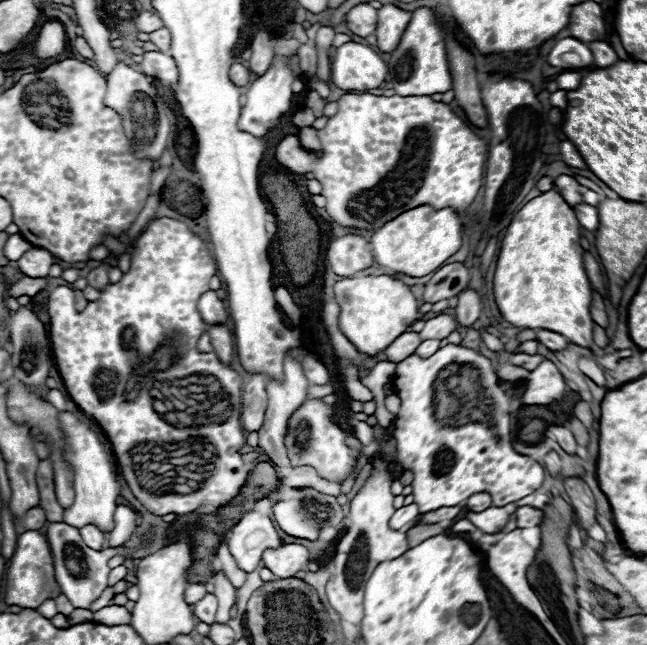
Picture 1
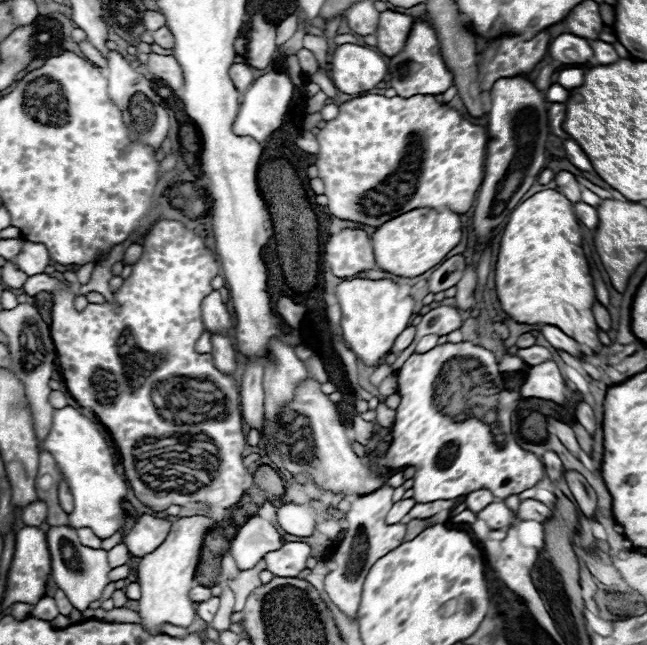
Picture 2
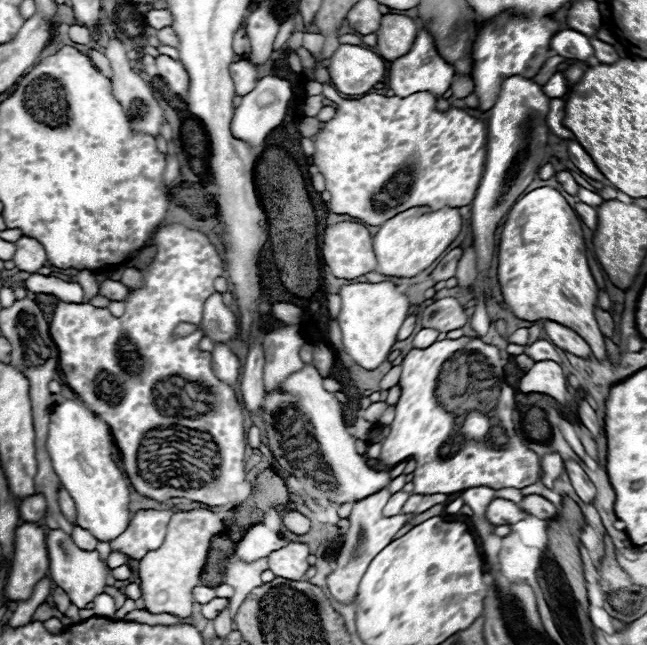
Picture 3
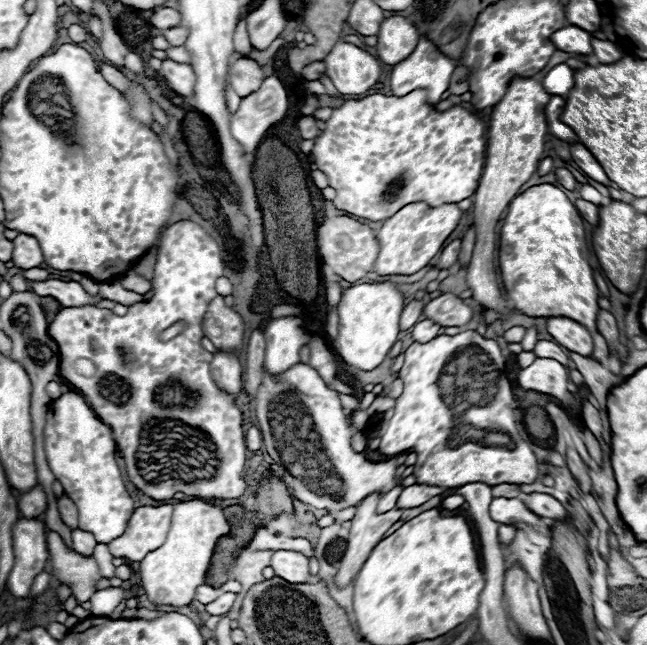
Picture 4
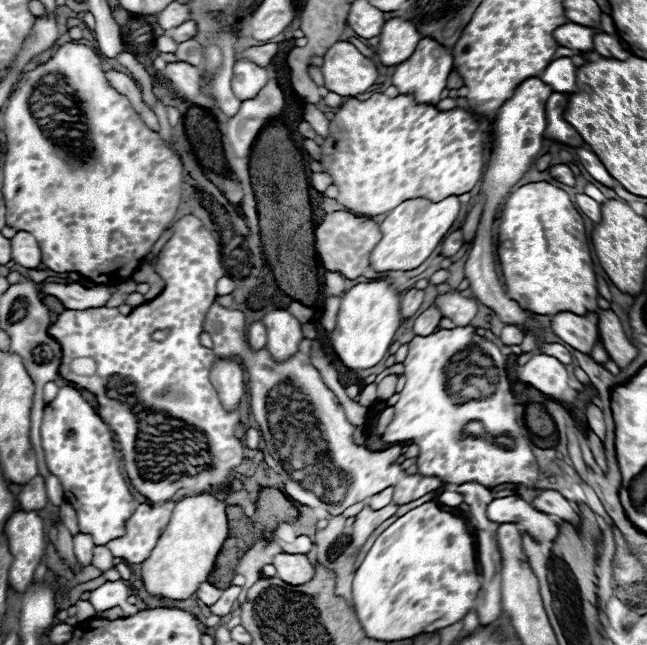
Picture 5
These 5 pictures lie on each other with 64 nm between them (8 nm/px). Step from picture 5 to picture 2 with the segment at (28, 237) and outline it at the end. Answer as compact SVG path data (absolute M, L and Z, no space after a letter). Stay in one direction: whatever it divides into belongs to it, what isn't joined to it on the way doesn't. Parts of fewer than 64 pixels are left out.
M24 240L22 250L14 258L14 264L18 266L18 270L26 272L28 276L34 276L34 274L42 274L44 268L50 266L50 256L42 244Z

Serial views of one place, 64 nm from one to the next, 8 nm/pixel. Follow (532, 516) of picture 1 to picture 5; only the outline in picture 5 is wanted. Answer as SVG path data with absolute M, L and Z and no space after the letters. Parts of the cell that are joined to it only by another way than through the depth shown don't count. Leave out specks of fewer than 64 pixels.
M542 490L538 498L534 498L530 502L532 506L536 506L536 510L558 516L570 524L574 524L576 528L580 528L580 514L578 510L572 508L572 504L558 492L558 490Z

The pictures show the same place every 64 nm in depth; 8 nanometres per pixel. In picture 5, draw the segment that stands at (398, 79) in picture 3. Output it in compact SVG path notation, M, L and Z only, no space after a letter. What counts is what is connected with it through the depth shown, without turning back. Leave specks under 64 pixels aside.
M422 38L414 50L414 54L400 62L392 74L392 84L400 94L414 94L422 104L438 104L440 92L446 88L448 74L452 72L452 52L446 46L440 46L434 38Z

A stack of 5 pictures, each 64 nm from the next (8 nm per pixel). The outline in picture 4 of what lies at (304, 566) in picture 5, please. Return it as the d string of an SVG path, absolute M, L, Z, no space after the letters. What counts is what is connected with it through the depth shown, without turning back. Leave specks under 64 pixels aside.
M278 550L272 554L270 566L274 568L278 578L284 578L286 582L292 584L304 584L310 580L310 568L308 568L308 558L300 552L288 552L288 550Z

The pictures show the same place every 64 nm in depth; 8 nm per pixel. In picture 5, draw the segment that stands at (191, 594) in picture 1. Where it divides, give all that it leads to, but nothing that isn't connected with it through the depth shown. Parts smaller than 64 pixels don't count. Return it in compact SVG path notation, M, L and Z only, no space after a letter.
M210 582L200 584L200 588L198 588L198 592L196 592L198 600L202 600L206 606L212 606L212 604L220 598L220 594L222 594L222 590L220 590L220 588L216 588L216 586L214 586L214 584L210 584Z

